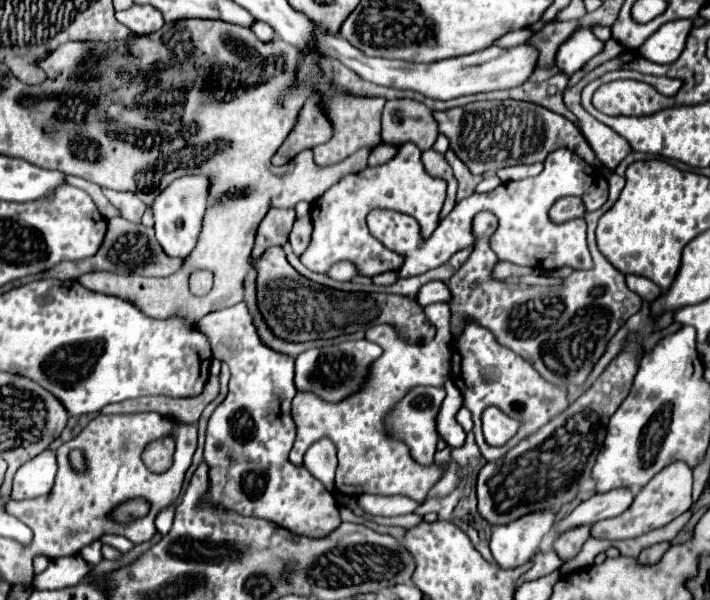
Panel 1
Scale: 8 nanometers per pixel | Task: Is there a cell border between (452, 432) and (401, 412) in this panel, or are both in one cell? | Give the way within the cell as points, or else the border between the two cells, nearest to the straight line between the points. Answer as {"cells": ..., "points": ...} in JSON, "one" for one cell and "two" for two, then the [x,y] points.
{"cells":"two","points":[[439,438],[436,431],[435,420],[437,412],[440,411],[441,404],[444,402],[446,396],[446,392],[443,386]]}

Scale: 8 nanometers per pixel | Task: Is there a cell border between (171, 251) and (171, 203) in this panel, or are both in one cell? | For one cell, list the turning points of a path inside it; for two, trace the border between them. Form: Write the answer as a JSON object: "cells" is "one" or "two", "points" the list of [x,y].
{"cells":"one","points":[[170,226]]}

